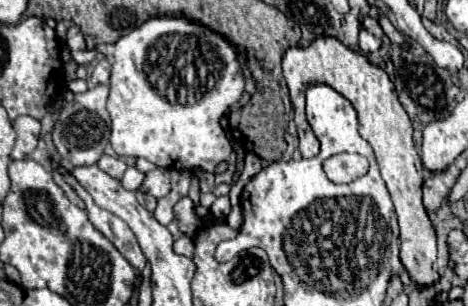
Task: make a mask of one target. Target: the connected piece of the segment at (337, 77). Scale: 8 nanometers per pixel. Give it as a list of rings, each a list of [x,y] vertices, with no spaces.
[[[325,36],[325,38],[315,38],[309,46],[291,46],[287,48],[285,56],[283,56],[283,74],[285,74],[285,80],[287,80],[287,86],[289,86],[289,94],[291,94],[291,102],[293,104],[301,104],[299,108],[295,106],[295,124],[297,124],[297,134],[299,134],[299,152],[303,158],[311,158],[311,156],[317,156],[319,152],[319,140],[315,138],[315,134],[311,132],[311,126],[307,124],[307,118],[305,118],[305,88],[309,84],[315,84],[315,82],[325,82],[325,84],[331,84],[339,94],[347,96],[351,100],[351,104],[355,106],[357,114],[359,114],[359,134],[373,146],[375,150],[375,156],[379,160],[379,168],[381,168],[381,176],[389,188],[389,194],[391,194],[391,200],[395,204],[395,210],[397,210],[397,216],[399,216],[399,228],[401,228],[401,262],[403,266],[407,268],[411,280],[419,286],[425,286],[425,284],[433,284],[437,280],[437,272],[433,270],[433,262],[437,260],[437,244],[435,244],[435,230],[431,228],[431,222],[419,222],[417,220],[417,214],[421,212],[421,200],[417,198],[415,200],[415,178],[421,178],[421,172],[415,174],[415,170],[421,170],[421,168],[415,168],[415,166],[421,166],[421,158],[413,146],[413,126],[409,122],[409,116],[405,112],[405,108],[401,106],[401,102],[397,100],[397,92],[395,92],[395,86],[391,82],[391,78],[387,76],[387,72],[379,66],[373,66],[371,60],[361,54],[361,52],[355,52],[351,48],[347,48],[345,44],[341,44],[337,38],[333,36]]]

